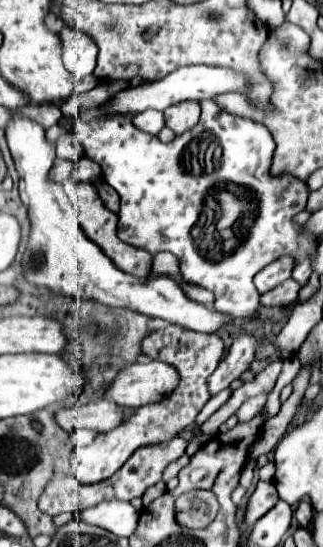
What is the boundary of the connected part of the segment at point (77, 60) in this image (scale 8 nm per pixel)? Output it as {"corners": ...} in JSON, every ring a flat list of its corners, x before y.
{"corners":[[65,27,59,35,63,41,63,63,67,71,75,79,93,73,97,57,97,45,93,43,93,39,87,33,71,27]]}

